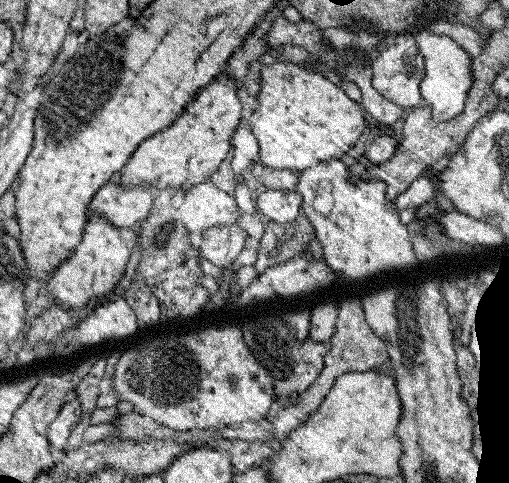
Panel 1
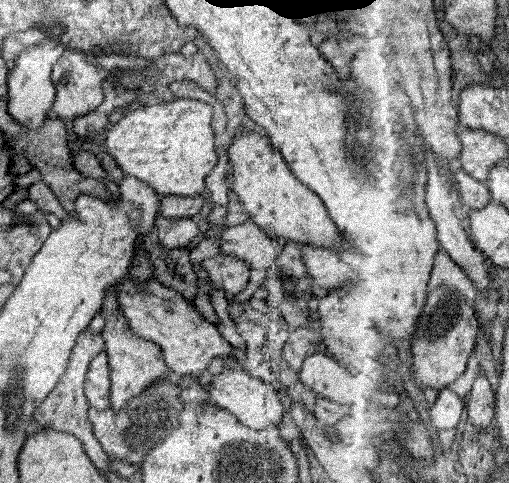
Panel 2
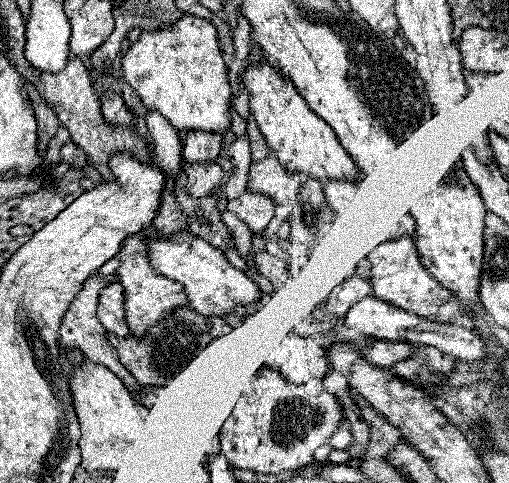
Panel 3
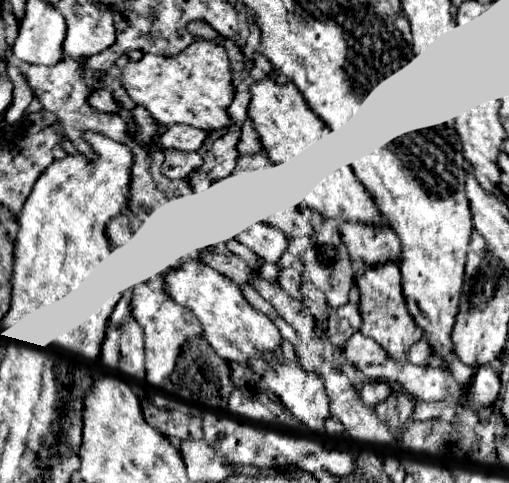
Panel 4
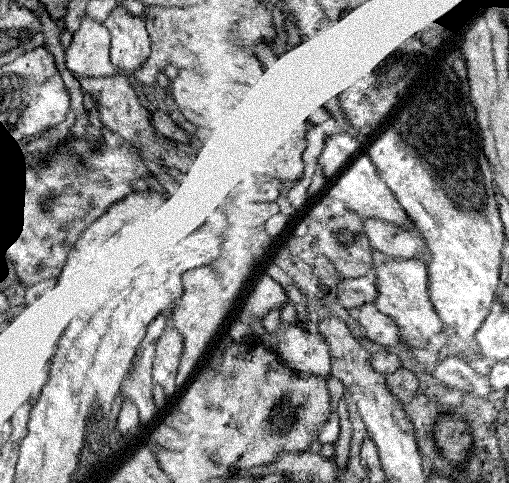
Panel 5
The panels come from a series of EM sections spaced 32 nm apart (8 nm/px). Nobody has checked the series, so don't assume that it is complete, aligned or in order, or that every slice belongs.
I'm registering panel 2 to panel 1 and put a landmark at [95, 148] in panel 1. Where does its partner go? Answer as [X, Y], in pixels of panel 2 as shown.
[368, 211]

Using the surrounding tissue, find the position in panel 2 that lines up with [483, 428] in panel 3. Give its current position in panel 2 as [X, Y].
[390, 472]

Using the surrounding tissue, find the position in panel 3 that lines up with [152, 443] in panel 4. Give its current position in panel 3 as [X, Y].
[138, 415]

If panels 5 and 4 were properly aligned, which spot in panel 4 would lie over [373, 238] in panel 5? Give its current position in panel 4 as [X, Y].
[353, 250]

